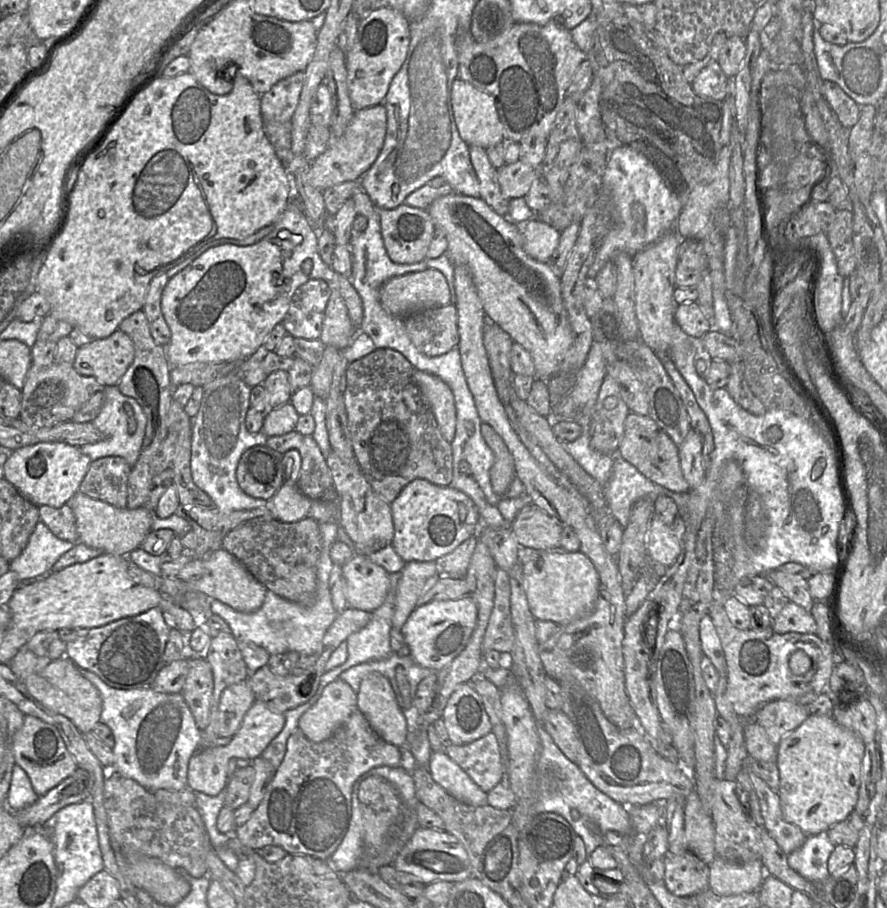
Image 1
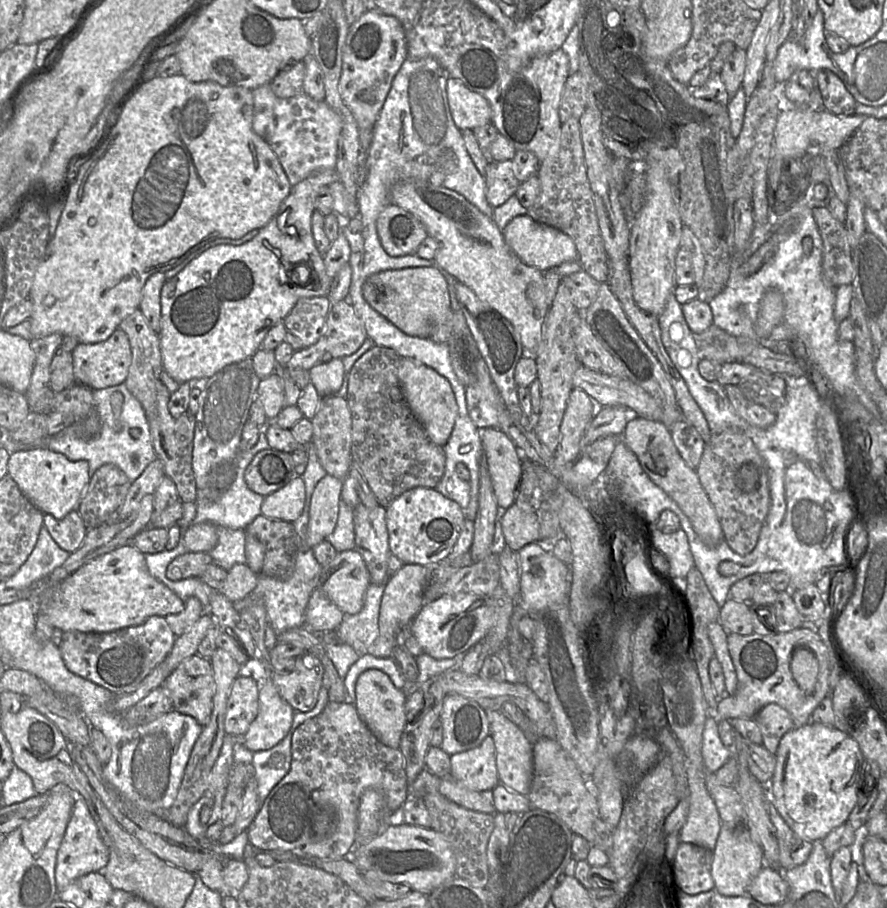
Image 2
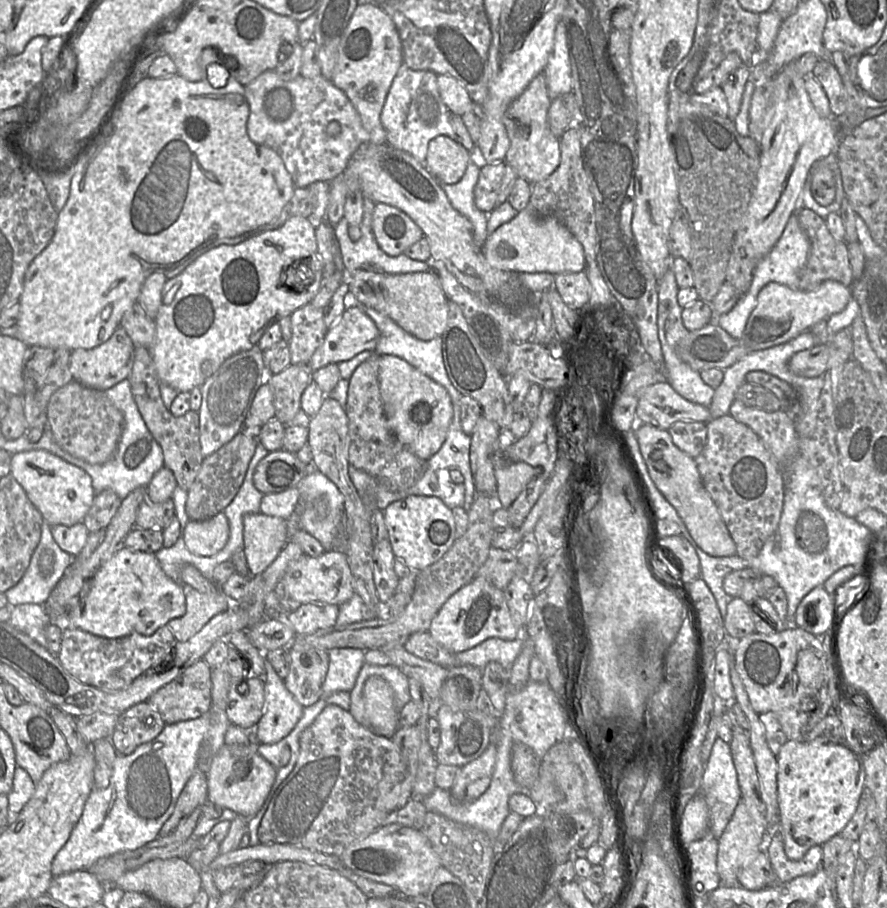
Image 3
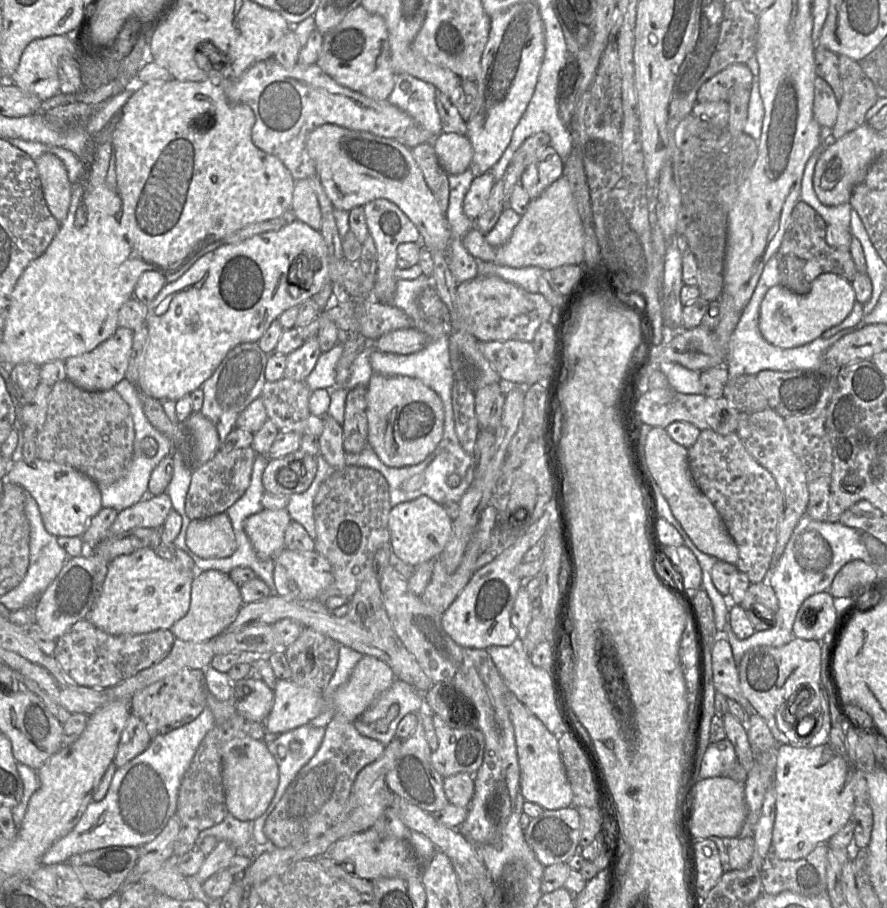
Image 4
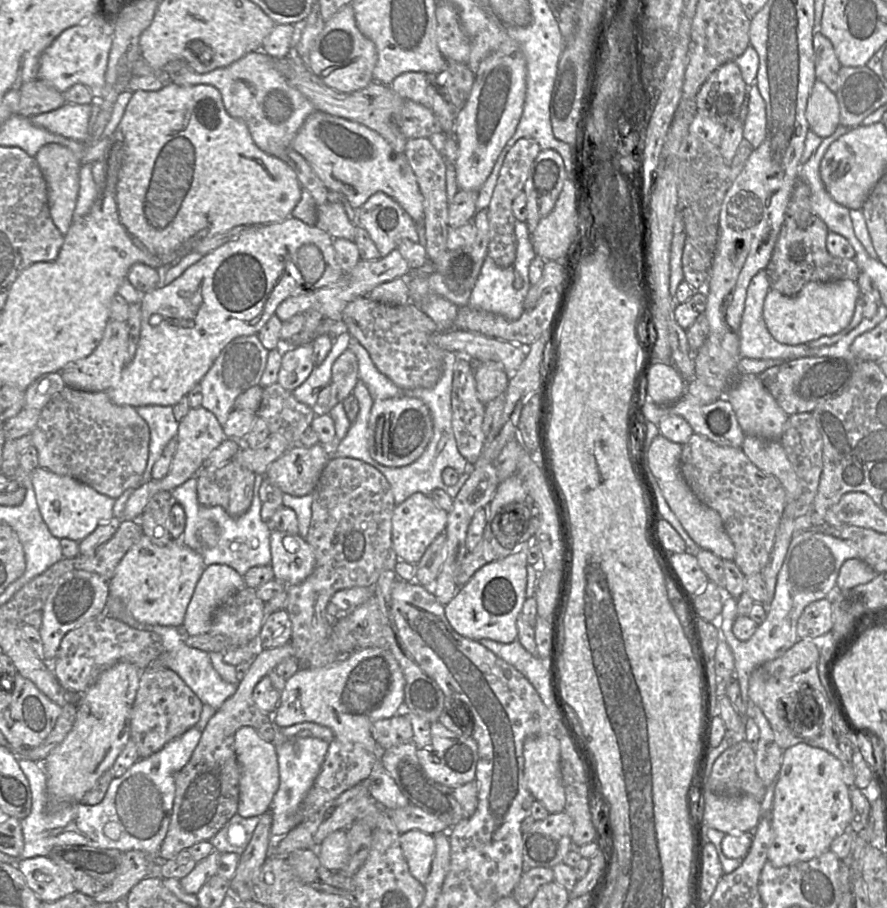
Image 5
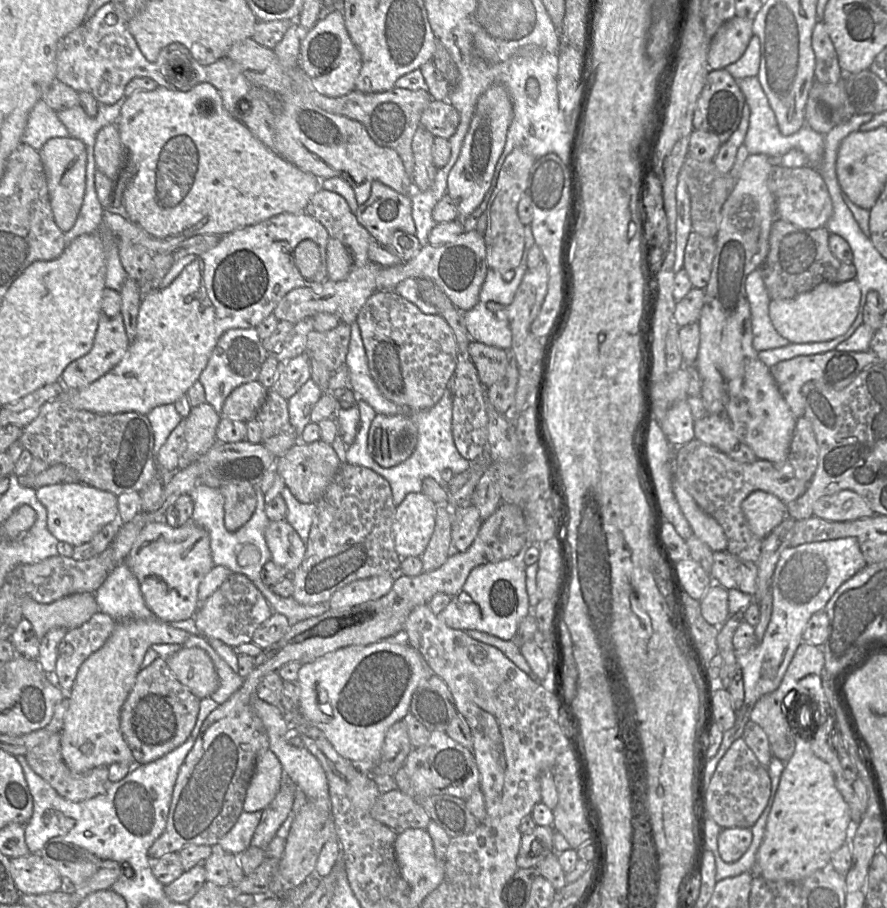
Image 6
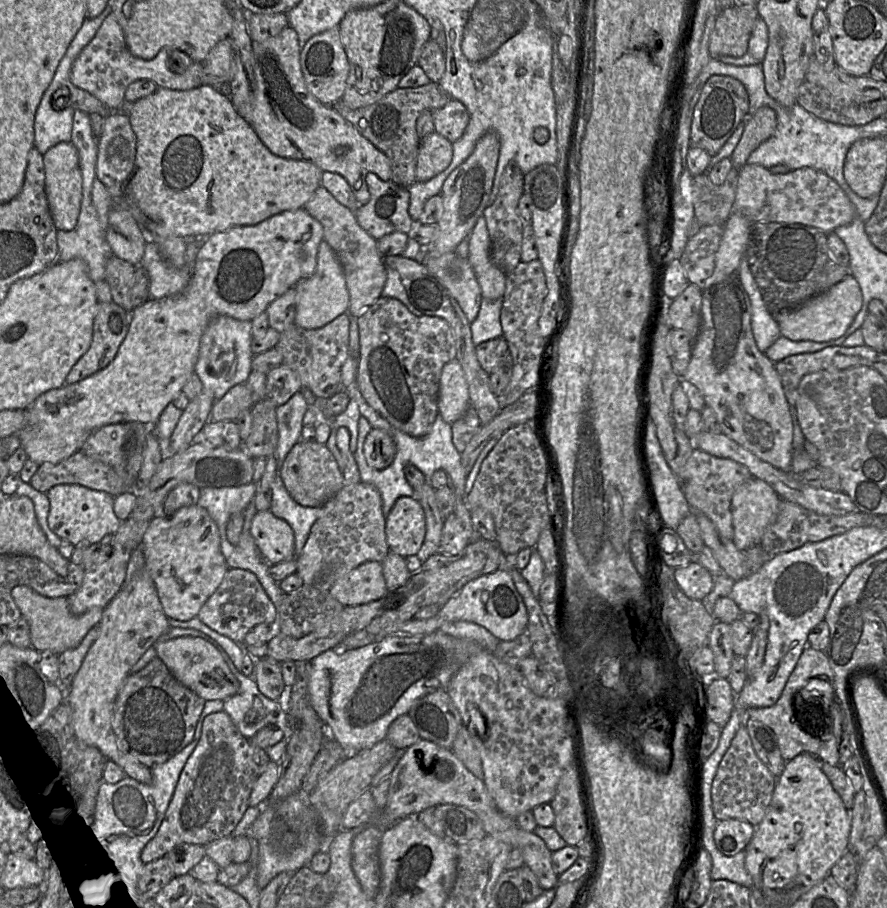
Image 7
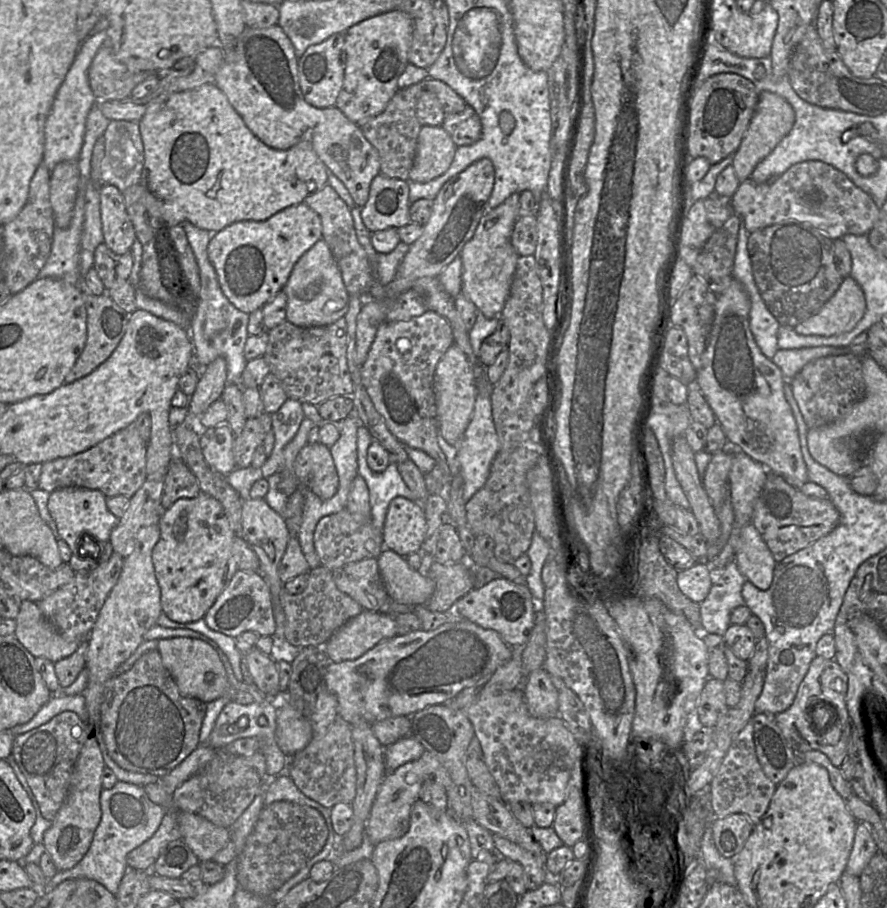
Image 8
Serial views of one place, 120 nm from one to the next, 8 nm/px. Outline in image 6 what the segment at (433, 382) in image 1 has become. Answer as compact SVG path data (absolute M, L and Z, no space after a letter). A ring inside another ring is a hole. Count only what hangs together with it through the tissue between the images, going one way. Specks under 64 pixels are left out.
M376 414L368 434L368 453L383 468L408 459L418 440L418 429L409 414Z

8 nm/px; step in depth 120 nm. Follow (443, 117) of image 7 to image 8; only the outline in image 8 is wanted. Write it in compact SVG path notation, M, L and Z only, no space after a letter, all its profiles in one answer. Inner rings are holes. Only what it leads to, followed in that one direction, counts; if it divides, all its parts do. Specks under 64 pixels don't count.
M469 105L460 113L447 114L441 126L457 147L475 143L482 132L480 118Z

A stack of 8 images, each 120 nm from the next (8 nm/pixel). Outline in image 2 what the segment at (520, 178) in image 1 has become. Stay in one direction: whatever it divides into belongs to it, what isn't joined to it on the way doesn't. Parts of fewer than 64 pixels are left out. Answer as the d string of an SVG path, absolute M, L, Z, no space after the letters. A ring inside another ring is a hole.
M512 160L488 163L485 175L486 199L498 207L513 196L521 182L515 177Z

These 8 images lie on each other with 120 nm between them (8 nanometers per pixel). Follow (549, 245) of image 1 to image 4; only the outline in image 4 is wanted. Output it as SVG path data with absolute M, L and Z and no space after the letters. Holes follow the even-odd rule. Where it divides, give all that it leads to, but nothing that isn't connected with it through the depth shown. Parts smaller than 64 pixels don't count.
M563 175L530 201L509 240L495 248L476 227L463 238L463 245L476 259L514 268L537 266L549 271L563 265L584 263L584 227L569 184Z

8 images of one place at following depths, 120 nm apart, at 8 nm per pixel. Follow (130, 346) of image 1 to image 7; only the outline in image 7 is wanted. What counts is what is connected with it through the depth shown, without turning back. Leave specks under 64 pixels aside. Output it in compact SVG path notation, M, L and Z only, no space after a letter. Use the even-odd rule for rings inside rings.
M114 301L98 302L88 351L74 364L65 384L77 383L107 367L115 358L130 327L130 313Z

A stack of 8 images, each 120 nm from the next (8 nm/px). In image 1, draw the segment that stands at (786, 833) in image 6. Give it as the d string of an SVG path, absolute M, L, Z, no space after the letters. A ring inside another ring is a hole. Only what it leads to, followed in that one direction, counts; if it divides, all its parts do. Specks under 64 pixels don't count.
M809 715L796 729L785 735L777 746L779 770L777 794L784 818L807 836L828 831L845 820L856 807L865 743L854 731L840 725L834 717Z

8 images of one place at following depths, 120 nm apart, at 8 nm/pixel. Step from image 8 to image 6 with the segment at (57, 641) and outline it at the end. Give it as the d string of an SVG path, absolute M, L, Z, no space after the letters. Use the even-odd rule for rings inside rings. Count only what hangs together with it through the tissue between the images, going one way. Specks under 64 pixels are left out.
M77 593L48 604L25 597L21 608L23 618L30 622L39 640L53 628L78 628L99 611L92 593Z

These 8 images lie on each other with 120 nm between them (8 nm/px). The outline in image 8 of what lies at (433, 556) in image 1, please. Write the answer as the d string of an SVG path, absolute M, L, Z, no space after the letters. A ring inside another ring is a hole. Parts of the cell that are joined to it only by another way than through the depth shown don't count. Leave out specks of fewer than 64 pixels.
M402 496L391 500L383 526L383 540L387 549L406 557L420 552L427 530L423 507Z

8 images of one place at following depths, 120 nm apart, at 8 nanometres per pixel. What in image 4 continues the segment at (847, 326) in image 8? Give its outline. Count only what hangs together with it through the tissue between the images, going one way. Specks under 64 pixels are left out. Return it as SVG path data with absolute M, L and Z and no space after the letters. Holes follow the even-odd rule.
M823 273L816 277L809 292L796 294L782 285L771 287L765 294L759 310L759 330L770 344L780 348L805 345L841 323L852 311L856 302L852 282L833 274Z

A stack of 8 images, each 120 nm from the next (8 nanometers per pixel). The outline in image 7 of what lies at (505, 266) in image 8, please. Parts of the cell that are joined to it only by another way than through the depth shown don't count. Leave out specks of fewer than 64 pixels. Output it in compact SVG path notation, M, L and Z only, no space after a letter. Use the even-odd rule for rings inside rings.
M481 215L468 236L468 260L473 267L483 298L502 299L507 274L491 259L491 241L484 215Z

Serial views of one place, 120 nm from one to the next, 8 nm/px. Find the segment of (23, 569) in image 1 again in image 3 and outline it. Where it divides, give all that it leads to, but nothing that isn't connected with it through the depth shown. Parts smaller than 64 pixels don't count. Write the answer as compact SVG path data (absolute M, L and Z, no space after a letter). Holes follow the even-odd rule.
M46 520L43 521L40 540L31 555L27 569L18 583L4 593L7 598L6 606L13 607L20 604L44 605L53 588L71 565L73 556L59 548L50 529L49 523Z

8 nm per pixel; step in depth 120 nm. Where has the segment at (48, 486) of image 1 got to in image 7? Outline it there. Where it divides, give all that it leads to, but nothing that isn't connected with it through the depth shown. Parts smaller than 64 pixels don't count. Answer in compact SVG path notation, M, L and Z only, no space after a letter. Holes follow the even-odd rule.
M63 484L54 486L46 494L50 502L49 528L60 539L70 542L74 549L95 544L105 535L114 535L122 523L114 513L115 497L104 491Z

